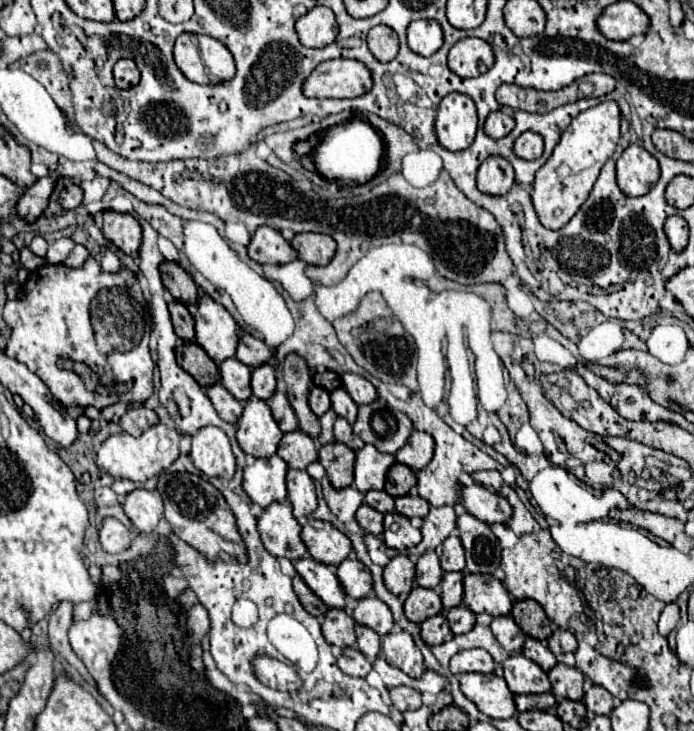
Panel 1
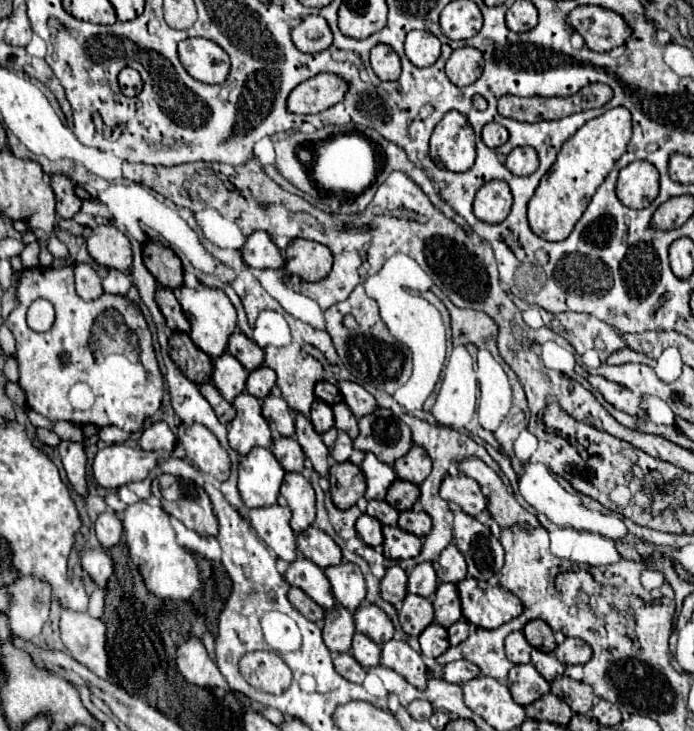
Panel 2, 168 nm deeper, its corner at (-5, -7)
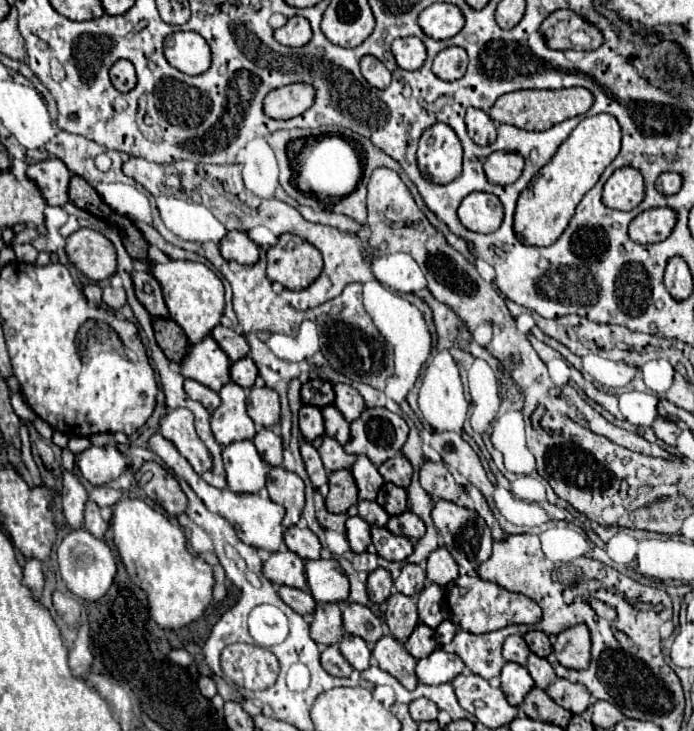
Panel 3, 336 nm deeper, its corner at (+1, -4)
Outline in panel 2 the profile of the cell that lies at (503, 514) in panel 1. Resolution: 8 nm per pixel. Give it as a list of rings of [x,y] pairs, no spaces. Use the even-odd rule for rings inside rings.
[[[460,474],[460,476],[446,476],[440,484],[440,496],[446,502],[458,504],[466,514],[478,516],[486,510],[486,498],[480,492],[480,486],[476,480]]]

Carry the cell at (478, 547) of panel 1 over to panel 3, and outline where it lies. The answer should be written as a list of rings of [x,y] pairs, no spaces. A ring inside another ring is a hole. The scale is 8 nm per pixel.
[[[436,501],[434,509],[432,509],[432,519],[434,519],[434,525],[436,525],[438,533],[444,539],[446,549],[456,559],[456,563],[462,569],[466,569],[466,573],[470,577],[476,577],[478,567],[484,561],[488,561],[490,555],[492,555],[492,535],[490,535],[488,525],[484,523],[484,519],[476,511],[458,507],[456,503],[450,503],[450,501]]]

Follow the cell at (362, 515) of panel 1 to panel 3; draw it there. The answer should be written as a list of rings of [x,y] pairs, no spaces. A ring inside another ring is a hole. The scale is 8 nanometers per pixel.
[[[348,517],[346,521],[346,537],[350,543],[350,549],[354,553],[364,553],[368,549],[370,541],[370,525],[362,517]]]

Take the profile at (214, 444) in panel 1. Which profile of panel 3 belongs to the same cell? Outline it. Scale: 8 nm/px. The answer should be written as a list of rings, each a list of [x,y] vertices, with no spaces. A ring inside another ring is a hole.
[[[172,409],[160,421],[160,433],[170,439],[198,475],[212,469],[212,455],[194,431],[194,415],[188,409]]]

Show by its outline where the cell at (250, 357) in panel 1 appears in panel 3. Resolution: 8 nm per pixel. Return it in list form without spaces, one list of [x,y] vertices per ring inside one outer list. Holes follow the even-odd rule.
[[[218,325],[214,331],[212,331],[212,337],[216,339],[216,343],[220,345],[220,349],[230,357],[230,361],[238,361],[242,357],[248,355],[250,347],[248,347],[248,341],[244,339],[244,335],[238,335],[234,329],[228,329],[224,325]]]

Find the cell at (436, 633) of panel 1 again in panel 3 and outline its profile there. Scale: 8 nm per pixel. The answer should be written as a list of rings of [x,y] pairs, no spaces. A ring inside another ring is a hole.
[[[420,623],[414,633],[408,637],[408,641],[404,643],[404,647],[408,649],[408,653],[414,657],[414,659],[422,659],[422,657],[428,657],[436,647],[436,633],[434,629],[430,629],[428,625]]]

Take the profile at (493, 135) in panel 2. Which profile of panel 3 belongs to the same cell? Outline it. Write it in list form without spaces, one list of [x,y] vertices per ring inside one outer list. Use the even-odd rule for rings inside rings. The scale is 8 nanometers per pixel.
[[[470,107],[466,113],[466,127],[468,135],[476,145],[490,145],[496,141],[496,127],[494,121],[488,117],[488,113]]]

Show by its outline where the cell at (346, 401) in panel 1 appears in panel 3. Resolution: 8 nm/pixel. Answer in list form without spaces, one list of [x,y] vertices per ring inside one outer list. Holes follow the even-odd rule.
[[[334,405],[322,407],[322,415],[324,415],[326,435],[338,439],[344,445],[348,441],[348,437],[350,437],[350,423],[342,417],[342,413]]]

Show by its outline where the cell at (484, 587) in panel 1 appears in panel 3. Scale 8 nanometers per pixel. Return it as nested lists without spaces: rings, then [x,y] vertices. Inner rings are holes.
[[[462,575],[446,585],[446,605],[450,609],[450,621],[460,625],[460,629],[470,633],[488,633],[502,629],[512,623],[536,623],[542,617],[540,607],[522,593],[506,591],[504,587],[484,581],[480,577]]]

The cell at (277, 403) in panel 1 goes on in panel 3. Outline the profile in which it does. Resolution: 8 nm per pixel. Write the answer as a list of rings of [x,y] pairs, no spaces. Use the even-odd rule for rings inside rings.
[[[252,387],[248,393],[248,415],[258,427],[272,427],[280,423],[280,399],[268,387]]]

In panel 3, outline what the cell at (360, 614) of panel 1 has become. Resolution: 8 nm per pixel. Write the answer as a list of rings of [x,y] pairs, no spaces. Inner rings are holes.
[[[350,603],[344,609],[342,625],[346,633],[358,635],[370,645],[374,645],[382,637],[382,621],[368,607],[358,603]]]

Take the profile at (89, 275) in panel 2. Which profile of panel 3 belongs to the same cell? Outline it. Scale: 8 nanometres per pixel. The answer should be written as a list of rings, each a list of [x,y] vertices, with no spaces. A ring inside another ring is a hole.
[[[88,283],[88,285],[84,285],[82,293],[84,293],[86,301],[96,303],[96,305],[100,305],[100,303],[102,303],[102,289],[100,289],[96,283]]]

